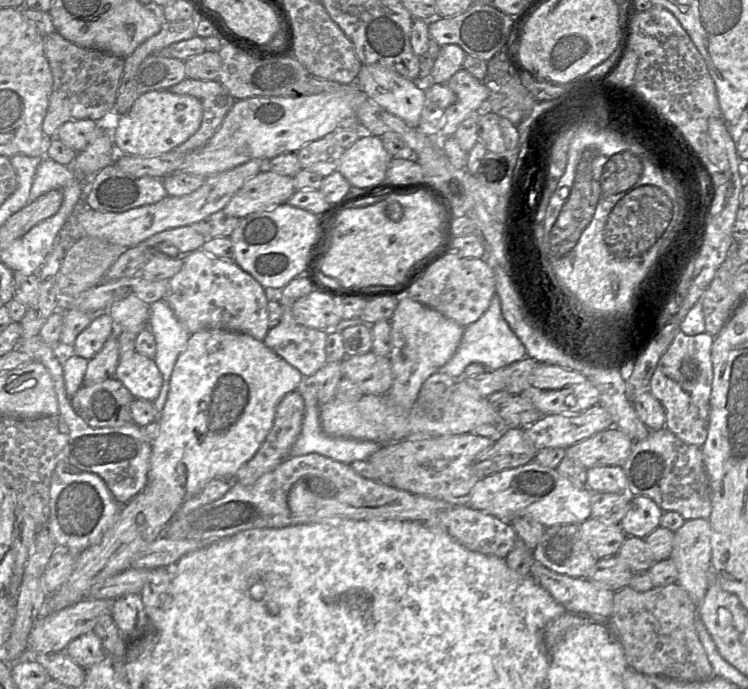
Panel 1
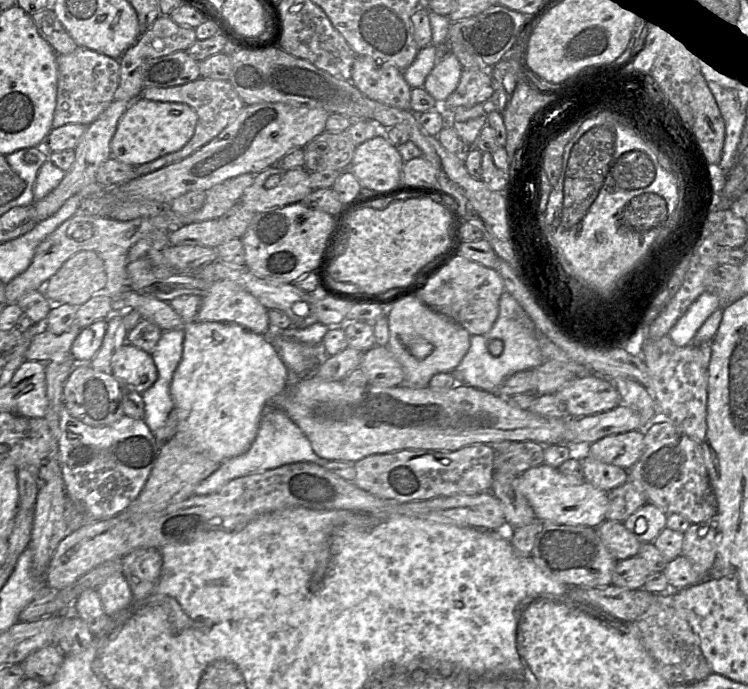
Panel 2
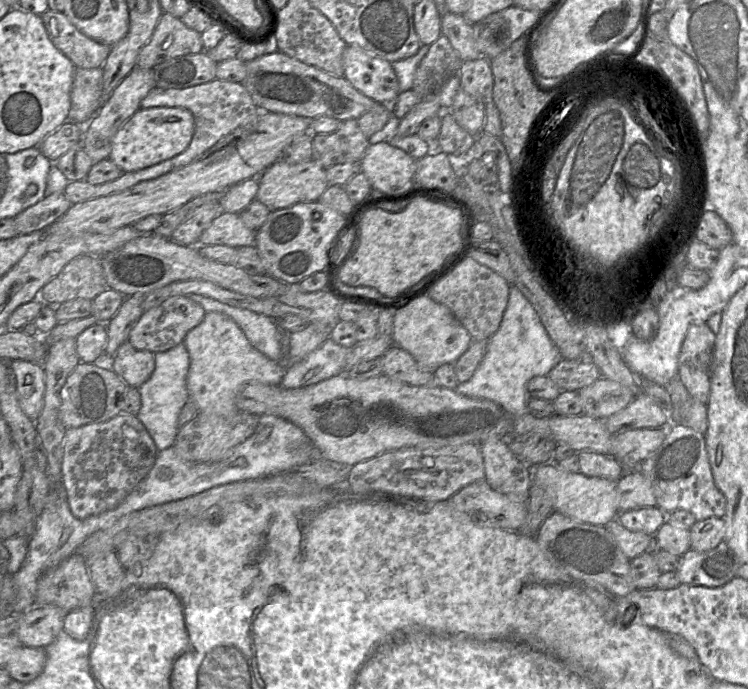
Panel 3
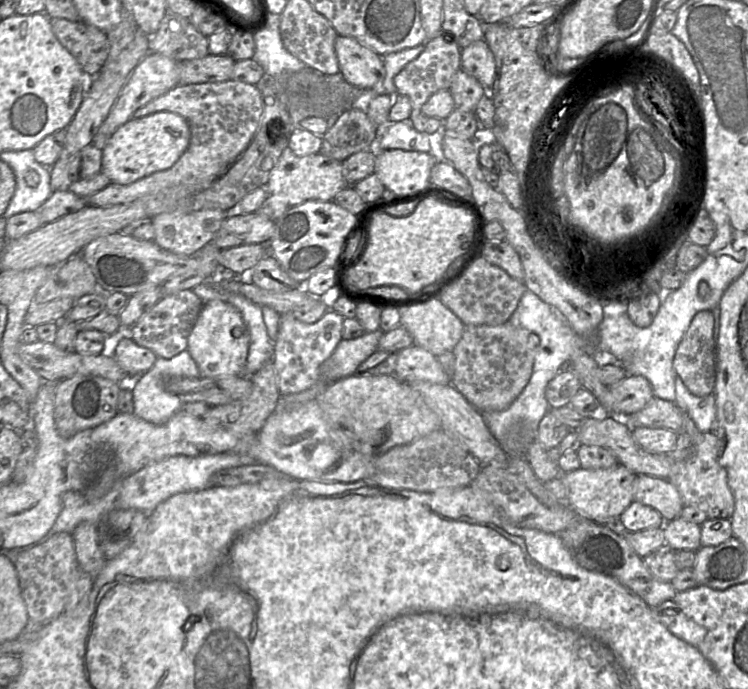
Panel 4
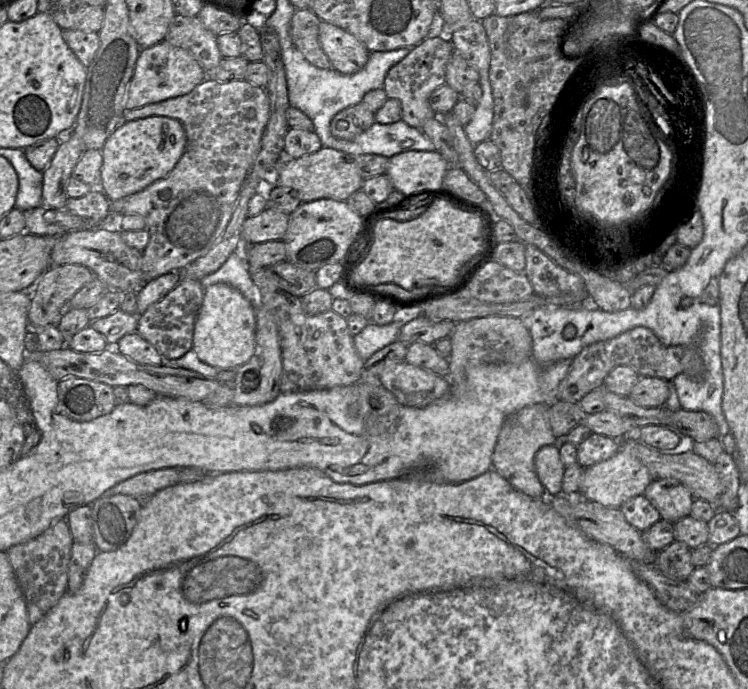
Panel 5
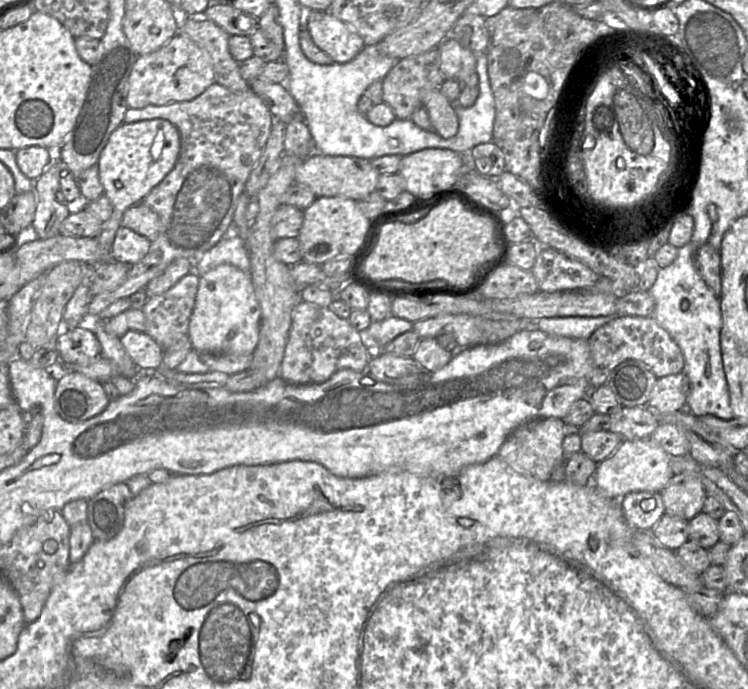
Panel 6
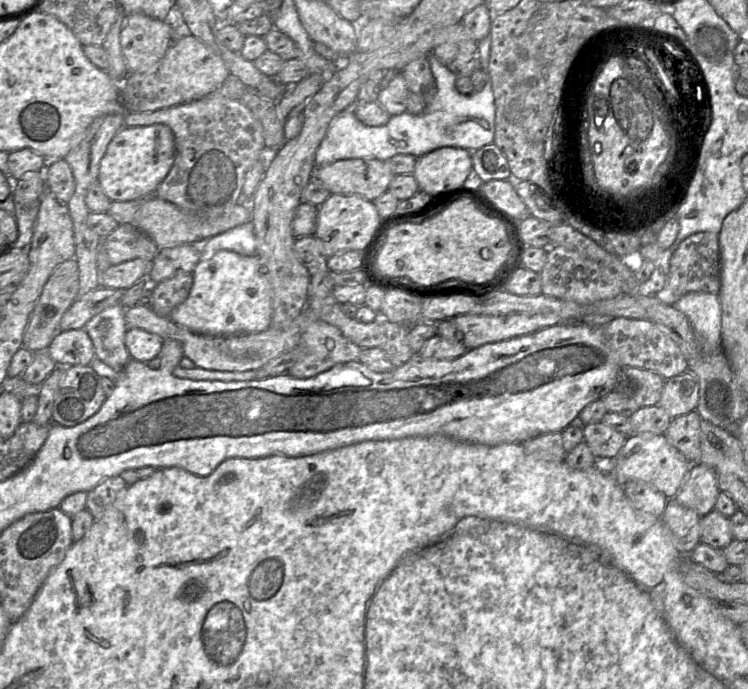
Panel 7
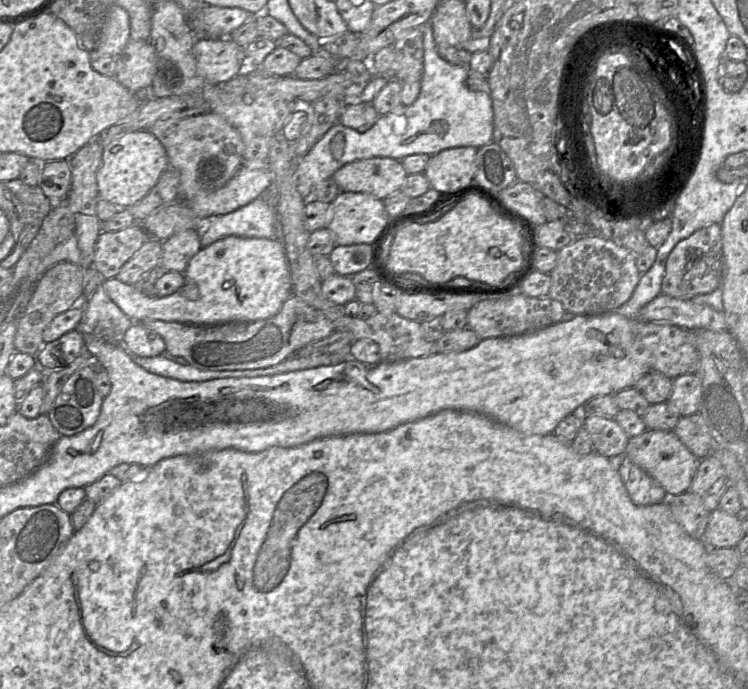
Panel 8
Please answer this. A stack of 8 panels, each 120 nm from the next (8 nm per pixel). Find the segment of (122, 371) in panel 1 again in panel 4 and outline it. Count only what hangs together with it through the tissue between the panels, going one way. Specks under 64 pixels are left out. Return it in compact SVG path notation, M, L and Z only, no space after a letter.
M125 333L117 342L114 358L129 378L136 379L149 371L158 357L150 349L138 345Z

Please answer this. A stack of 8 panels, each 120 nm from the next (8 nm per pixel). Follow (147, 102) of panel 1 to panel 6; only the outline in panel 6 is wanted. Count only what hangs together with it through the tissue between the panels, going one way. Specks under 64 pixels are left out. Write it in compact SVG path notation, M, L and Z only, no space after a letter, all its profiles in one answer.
M161 118L122 123L110 135L98 159L99 180L113 206L111 217L102 223L97 240L111 249L124 212L143 198L174 168L181 148L180 133L170 121Z

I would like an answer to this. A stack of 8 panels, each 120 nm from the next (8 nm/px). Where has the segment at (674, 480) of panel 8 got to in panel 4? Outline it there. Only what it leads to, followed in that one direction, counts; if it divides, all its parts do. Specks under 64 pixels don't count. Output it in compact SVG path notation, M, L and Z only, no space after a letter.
M617 463L607 469L583 469L561 473L568 491L567 503L578 516L602 524L606 519L619 519L624 510L634 501L636 474Z

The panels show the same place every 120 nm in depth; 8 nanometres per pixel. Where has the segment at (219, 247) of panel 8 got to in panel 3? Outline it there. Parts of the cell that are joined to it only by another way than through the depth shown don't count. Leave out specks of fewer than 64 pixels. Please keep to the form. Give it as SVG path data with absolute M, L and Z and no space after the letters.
M206 312L200 324L186 334L183 344L190 357L186 378L189 400L204 413L233 418L239 412L235 397L244 383L279 385L286 370L282 362L271 360L255 349L236 322L219 312Z

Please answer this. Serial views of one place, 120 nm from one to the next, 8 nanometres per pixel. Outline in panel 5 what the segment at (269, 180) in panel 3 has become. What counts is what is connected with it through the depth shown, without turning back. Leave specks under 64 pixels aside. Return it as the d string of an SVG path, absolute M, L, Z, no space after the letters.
M333 148L292 158L282 163L278 170L278 185L295 189L302 202L318 199L346 201L351 194L361 190L365 179L360 175L355 157Z

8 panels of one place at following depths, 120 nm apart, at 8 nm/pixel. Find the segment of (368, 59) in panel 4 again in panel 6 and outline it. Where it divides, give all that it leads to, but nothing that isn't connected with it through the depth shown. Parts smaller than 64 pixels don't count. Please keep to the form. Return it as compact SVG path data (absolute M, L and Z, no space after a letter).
M306 11L305 27L316 46L336 63L350 62L366 46L353 28L328 11Z

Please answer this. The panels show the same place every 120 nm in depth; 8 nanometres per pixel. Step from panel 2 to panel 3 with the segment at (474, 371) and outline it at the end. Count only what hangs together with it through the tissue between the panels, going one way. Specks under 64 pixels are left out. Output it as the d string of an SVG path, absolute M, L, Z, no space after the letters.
M510 285L500 327L489 338L483 360L471 379L458 384L455 391L469 398L490 400L510 416L519 418L529 413L531 397L526 390L527 382L536 376L546 376L562 360L531 303L515 285Z

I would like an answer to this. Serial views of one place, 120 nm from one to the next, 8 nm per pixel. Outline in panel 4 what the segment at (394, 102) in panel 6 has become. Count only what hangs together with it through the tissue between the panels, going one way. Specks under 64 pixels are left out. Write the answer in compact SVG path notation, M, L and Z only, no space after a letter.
M443 34L428 39L424 50L414 60L410 61L394 77L396 93L408 96L411 101L409 123L419 132L432 134L442 130L443 121L422 113L421 108L428 98L439 90L449 90L454 75L461 69L461 48L451 34Z

